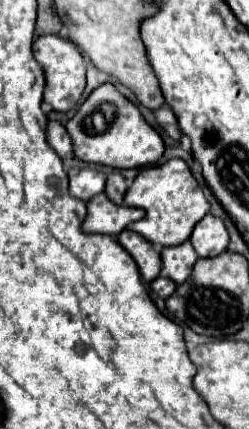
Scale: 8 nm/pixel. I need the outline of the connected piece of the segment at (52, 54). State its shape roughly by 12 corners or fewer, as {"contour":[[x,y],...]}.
{"contour":[[60,35],[32,45],[44,101],[70,111],[86,87],[78,47]]}

